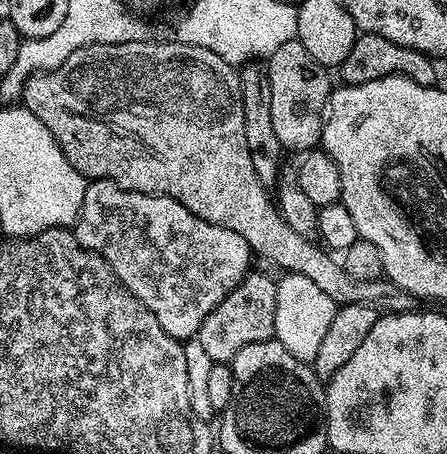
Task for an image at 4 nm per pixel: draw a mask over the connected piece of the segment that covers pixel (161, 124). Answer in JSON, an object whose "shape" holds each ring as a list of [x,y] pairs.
{"shape":[[[148,38],[143,41],[116,43],[115,45],[92,43],[83,49],[75,49],[75,53],[71,53],[71,57],[67,57],[67,61],[63,61],[63,65],[59,65],[59,69],[42,71],[40,75],[30,77],[25,83],[23,105],[31,113],[35,113],[35,117],[39,117],[39,121],[43,121],[43,125],[47,125],[47,129],[51,133],[51,137],[55,137],[59,149],[63,149],[63,157],[67,157],[67,161],[71,161],[71,165],[75,165],[75,169],[80,175],[85,176],[86,180],[106,179],[128,191],[171,197],[175,201],[179,201],[179,205],[183,205],[191,213],[195,213],[195,217],[199,217],[211,225],[231,229],[231,233],[239,233],[239,237],[243,237],[243,241],[247,241],[250,252],[256,258],[258,255],[259,258],[266,259],[267,262],[274,263],[277,267],[282,267],[280,269],[282,272],[307,277],[319,289],[323,289],[323,293],[327,293],[327,297],[331,297],[331,301],[335,301],[339,305],[347,303],[371,305],[378,313],[391,315],[414,310],[415,300],[407,293],[407,289],[401,289],[399,285],[395,285],[390,279],[384,277],[375,281],[359,281],[351,277],[338,260],[337,263],[333,260],[336,258],[320,242],[304,239],[302,235],[295,233],[295,229],[291,229],[291,225],[287,225],[285,218],[277,212],[277,204],[271,198],[270,192],[259,181],[259,177],[255,177],[255,165],[251,165],[251,153],[247,149],[247,140],[243,134],[243,97],[239,85],[238,68],[234,64],[223,61],[223,57],[215,57],[215,53],[211,53],[211,49],[203,49],[199,45],[187,45],[176,41],[152,43]]]}

